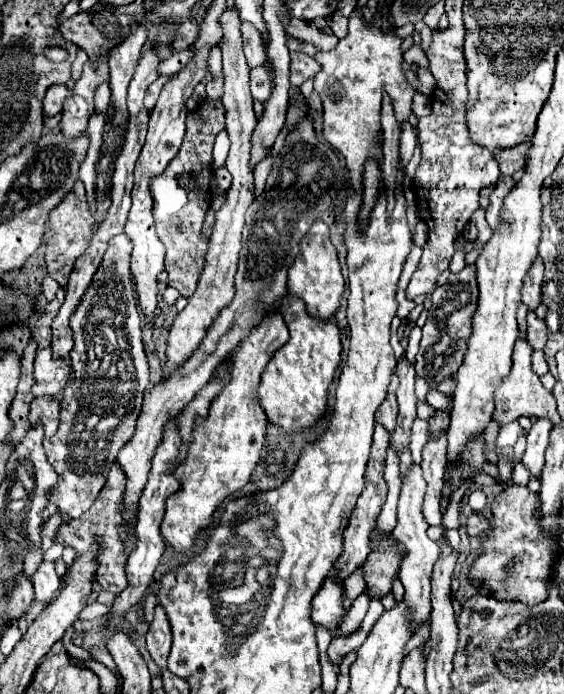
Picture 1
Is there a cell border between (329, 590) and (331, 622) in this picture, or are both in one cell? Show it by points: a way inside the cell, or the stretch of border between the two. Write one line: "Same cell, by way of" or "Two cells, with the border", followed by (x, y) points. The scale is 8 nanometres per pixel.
Same cell, by way of (329, 606)

